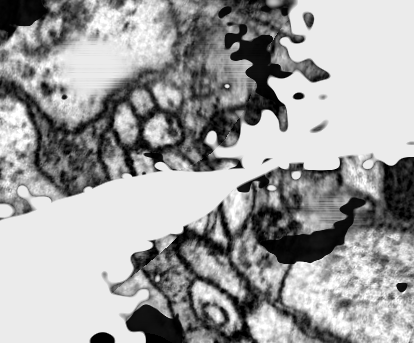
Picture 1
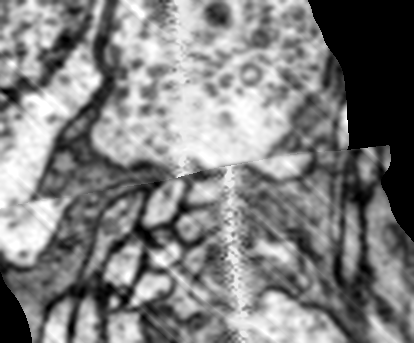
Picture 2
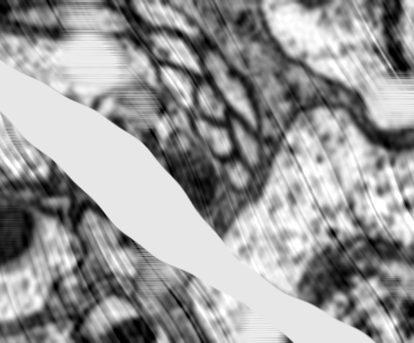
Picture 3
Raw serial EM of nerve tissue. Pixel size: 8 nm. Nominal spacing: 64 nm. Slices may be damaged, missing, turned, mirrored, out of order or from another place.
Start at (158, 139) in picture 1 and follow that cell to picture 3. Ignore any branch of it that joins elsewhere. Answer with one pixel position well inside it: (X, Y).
(219, 139)

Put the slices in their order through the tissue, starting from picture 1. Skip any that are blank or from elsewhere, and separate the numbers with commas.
1, 2, 3

